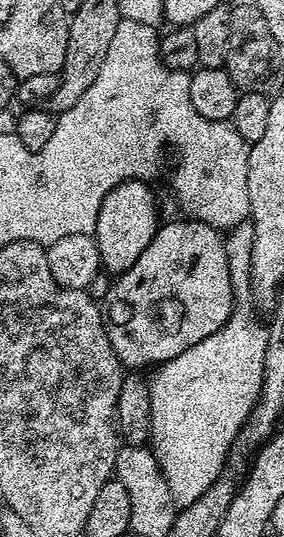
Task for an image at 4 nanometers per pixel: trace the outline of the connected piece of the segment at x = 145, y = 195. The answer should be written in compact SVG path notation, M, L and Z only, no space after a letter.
M123 180L118 186L114 186L114 190L110 190L110 194L106 194L106 198L102 198L94 237L105 273L119 274L130 270L138 254L142 254L142 250L150 246L158 227L158 219L156 220L156 200L148 188L151 187L142 180Z

